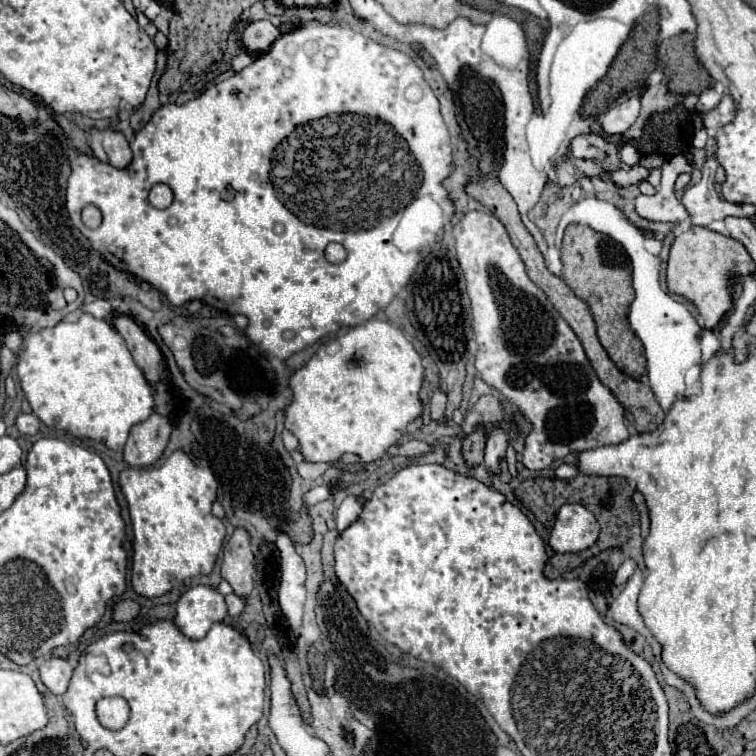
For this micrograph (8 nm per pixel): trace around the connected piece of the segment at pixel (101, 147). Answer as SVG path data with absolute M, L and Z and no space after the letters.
M89 129L89 139L91 139L91 149L93 153L105 161L111 163L113 167L127 167L131 161L131 149L121 131L113 129Z

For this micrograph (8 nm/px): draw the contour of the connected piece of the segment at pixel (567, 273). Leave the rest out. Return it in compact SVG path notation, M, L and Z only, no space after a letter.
M573 223L565 229L561 259L563 281L573 289L577 297L581 297L589 305L597 323L597 335L601 345L607 349L609 357L623 373L639 379L645 371L645 357L643 345L631 331L627 321L629 305L635 297L635 291L631 287L631 261L627 253L609 235L603 235L587 225Z

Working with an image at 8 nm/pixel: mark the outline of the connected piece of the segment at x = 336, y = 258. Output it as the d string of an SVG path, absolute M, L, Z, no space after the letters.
M329 243L327 245L327 259L331 263L341 263L345 257L347 257L347 253L345 253L343 245L339 245L339 243Z

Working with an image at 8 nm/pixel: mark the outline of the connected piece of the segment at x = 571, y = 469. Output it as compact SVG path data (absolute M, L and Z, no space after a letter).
M561 463L555 469L555 477L559 477L559 479L569 479L569 477L575 477L575 475L579 475L577 463Z

